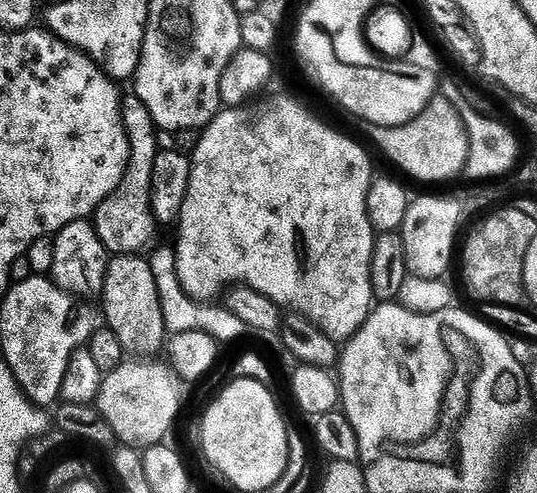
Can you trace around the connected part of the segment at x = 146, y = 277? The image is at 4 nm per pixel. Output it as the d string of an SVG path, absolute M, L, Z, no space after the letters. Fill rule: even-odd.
M117 256L110 261L107 282L101 297L106 327L117 334L124 353L131 358L155 358L164 351L169 335L162 314L161 295L149 259L142 256Z

